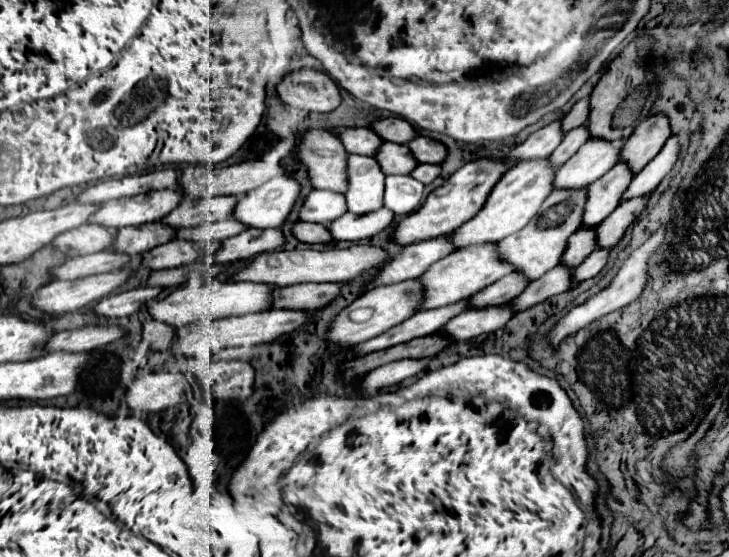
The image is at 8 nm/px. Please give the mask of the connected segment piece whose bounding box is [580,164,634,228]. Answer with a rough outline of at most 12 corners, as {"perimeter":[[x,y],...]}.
{"perimeter":[[616,164],[588,186],[580,228],[596,228],[632,178]]}

